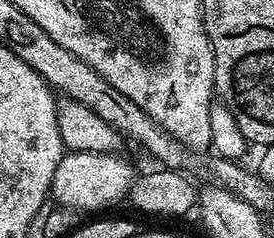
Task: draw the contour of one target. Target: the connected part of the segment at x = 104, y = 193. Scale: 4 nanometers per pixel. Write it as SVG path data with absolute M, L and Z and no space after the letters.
M86 150L65 153L58 168L54 168L50 194L55 205L69 206L81 212L104 212L107 206L114 205L119 198L123 199L134 181L134 173L128 167L127 160L120 156L116 152L99 154Z

